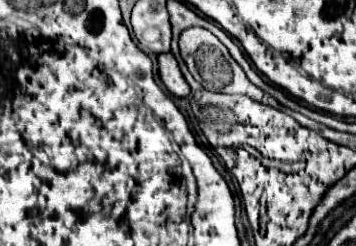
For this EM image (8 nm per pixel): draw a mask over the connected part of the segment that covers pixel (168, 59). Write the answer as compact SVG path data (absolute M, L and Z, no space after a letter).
M161 53L159 55L159 77L163 81L163 85L167 87L169 93L177 95L177 97L187 97L189 95L189 85L183 79L177 59L171 53Z

